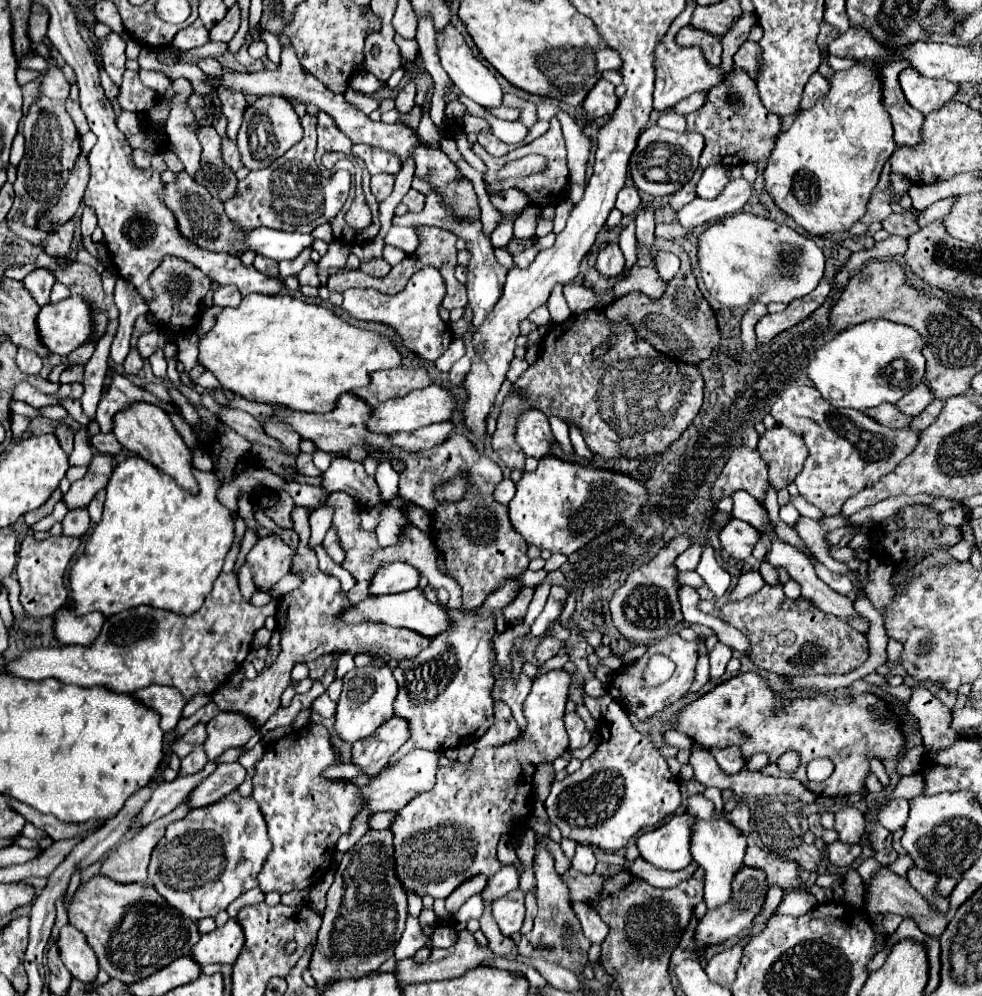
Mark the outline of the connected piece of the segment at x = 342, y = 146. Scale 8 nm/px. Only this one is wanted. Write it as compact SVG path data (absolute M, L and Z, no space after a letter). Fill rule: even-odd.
M321 111L317 115L317 120L318 150L315 156L317 165L321 166L322 157L328 152L344 152L346 156L350 156L352 142L338 129L333 118Z

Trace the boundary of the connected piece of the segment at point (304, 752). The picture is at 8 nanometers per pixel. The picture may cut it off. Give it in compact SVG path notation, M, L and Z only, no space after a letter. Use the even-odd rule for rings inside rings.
M308 724L296 732L286 734L266 748L266 754L256 764L254 774L254 800L260 804L264 820L268 824L268 836L274 844L264 868L258 874L258 882L262 892L292 892L314 886L324 878L324 870L330 866L336 840L344 832L348 832L354 816L356 816L356 788L352 784L344 784L342 780L326 780L320 778L320 770L330 764L338 764L338 754L330 748L330 734L322 724Z

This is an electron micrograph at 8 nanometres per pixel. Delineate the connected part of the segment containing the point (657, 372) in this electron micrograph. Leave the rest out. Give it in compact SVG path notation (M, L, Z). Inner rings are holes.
M596 308L596 310L586 310L582 314L572 314L566 322L550 324L546 336L542 338L540 356L514 382L514 386L516 390L512 390L502 404L502 414L498 418L496 432L492 434L492 450L500 454L502 462L508 468L522 470L526 456L520 450L520 446L516 446L514 434L520 412L528 408L536 408L546 416L558 416L564 422L580 428L586 446L604 460L612 460L618 456L648 458L652 454L664 454L668 446L676 442L684 432L684 428L688 428L690 422L696 418L702 406L704 380L700 376L698 366L666 358L666 354L660 354L646 340L638 338L634 326L628 320L612 324L606 318L604 310ZM612 336L616 336L616 342L608 348L608 352L600 358L594 358L594 350Z

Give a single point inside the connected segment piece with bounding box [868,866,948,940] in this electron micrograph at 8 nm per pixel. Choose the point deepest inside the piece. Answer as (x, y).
(888, 893)

